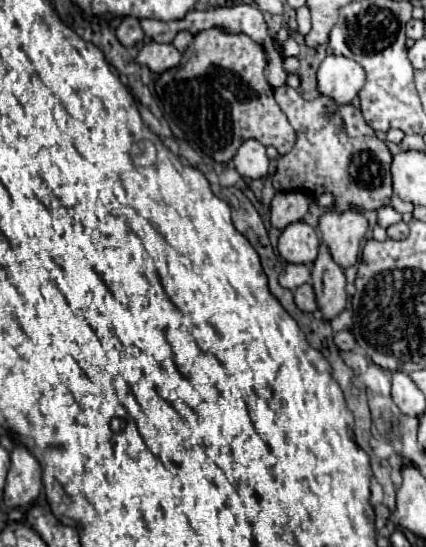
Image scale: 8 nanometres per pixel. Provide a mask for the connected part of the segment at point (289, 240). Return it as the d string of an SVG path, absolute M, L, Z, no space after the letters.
M306 222L288 224L278 238L278 252L286 262L312 264L318 254L318 236Z

